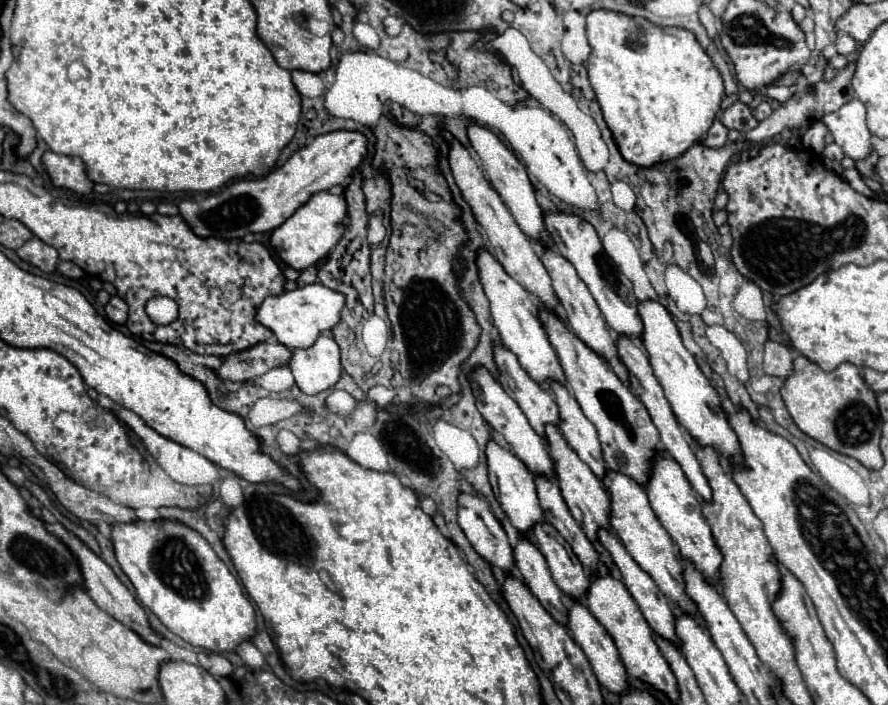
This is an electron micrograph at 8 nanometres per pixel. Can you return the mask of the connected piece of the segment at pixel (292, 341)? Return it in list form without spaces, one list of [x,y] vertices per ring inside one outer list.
[[[316,282],[304,288],[296,288],[292,292],[284,292],[282,296],[268,296],[262,302],[256,318],[260,324],[270,328],[276,334],[276,338],[282,344],[286,344],[290,350],[310,348],[322,332],[332,330],[340,322],[340,312],[344,306],[346,306],[346,296],[342,292],[336,292]]]

